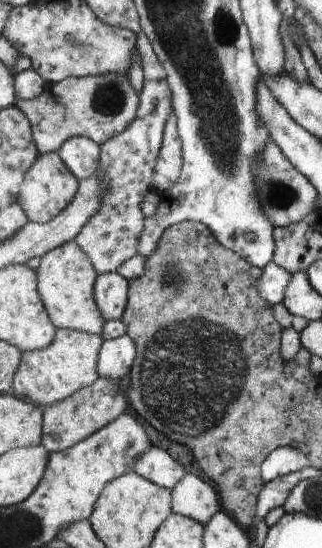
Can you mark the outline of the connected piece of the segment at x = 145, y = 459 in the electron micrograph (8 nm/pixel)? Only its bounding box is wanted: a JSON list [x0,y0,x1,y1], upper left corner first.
[134,447,187,491]

